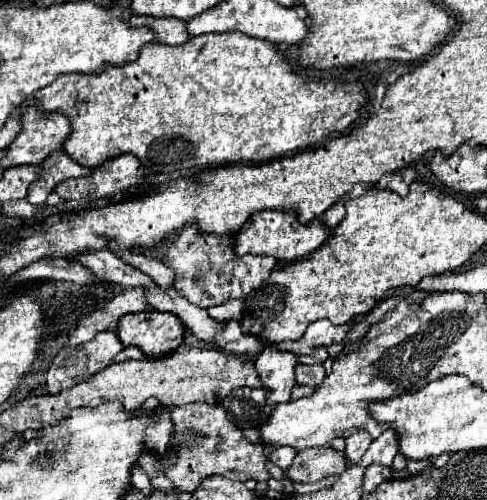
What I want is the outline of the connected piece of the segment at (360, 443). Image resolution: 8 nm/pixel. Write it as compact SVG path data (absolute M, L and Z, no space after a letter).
M358 432L354 436L348 436L346 438L346 448L344 448L344 456L346 456L346 462L348 466L354 466L362 460L364 452L368 450L370 446L370 436L366 436L366 432Z

